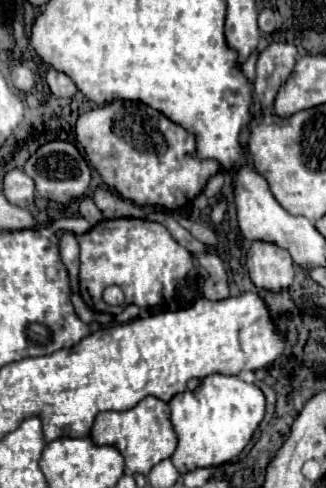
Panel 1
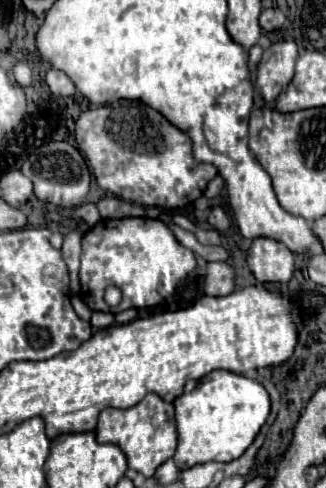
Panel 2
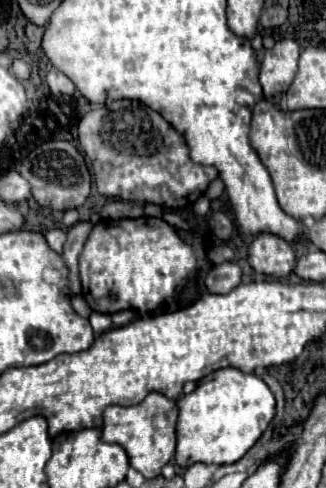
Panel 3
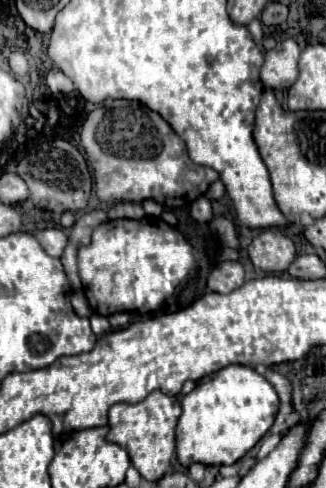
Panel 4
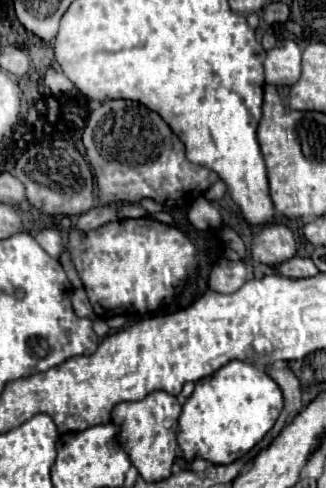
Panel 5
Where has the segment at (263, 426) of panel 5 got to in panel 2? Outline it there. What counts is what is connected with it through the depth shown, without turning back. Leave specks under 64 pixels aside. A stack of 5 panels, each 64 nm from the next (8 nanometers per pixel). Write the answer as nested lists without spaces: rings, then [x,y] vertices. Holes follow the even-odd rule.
[[[214,370],[212,376],[174,400],[178,448],[174,462],[180,470],[204,462],[232,462],[254,442],[270,416],[270,396],[266,388],[248,376],[230,370]]]

